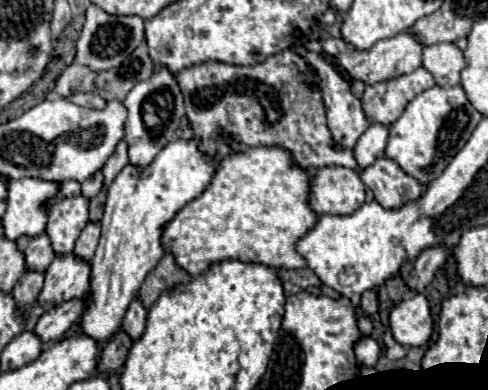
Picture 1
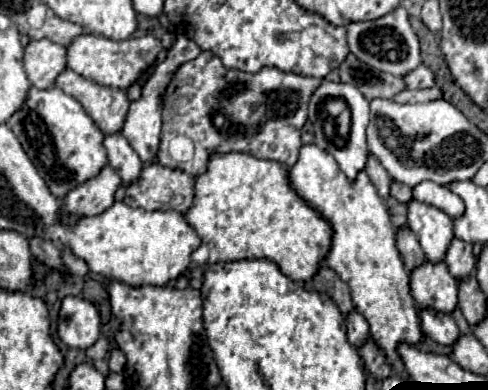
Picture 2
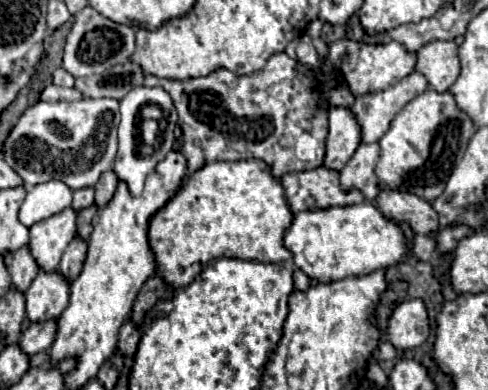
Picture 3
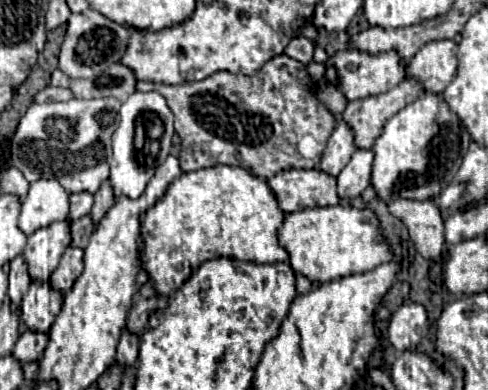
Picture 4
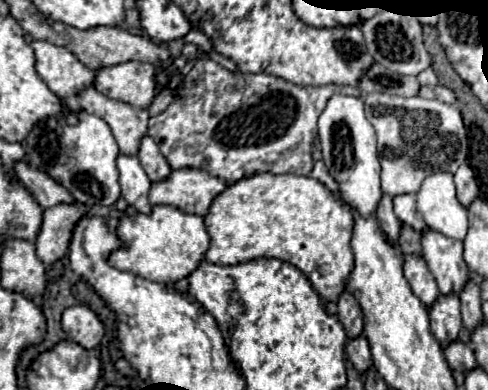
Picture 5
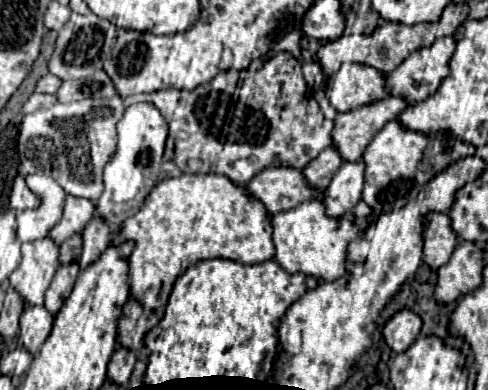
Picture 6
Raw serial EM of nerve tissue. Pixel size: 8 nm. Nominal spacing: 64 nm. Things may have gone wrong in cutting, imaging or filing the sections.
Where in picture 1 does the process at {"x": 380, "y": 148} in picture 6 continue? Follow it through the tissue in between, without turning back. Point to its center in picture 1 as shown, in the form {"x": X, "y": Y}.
{"x": 435, "y": 126}

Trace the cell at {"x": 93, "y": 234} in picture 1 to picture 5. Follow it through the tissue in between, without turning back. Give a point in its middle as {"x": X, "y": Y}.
{"x": 422, "y": 287}

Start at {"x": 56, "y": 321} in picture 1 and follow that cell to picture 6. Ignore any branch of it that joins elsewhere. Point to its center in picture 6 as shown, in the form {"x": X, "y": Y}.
{"x": 16, "y": 363}

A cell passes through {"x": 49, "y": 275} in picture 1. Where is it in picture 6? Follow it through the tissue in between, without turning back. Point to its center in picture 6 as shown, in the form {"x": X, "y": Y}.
{"x": 36, "y": 323}

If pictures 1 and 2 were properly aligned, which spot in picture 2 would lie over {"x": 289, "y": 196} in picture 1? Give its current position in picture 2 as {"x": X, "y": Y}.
{"x": 202, "y": 194}

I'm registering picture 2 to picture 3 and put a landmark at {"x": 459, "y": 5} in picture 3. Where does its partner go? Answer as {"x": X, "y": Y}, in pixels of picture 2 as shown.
{"x": 28, "y": 5}

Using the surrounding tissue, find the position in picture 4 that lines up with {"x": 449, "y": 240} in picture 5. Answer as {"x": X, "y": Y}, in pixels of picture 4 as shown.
{"x": 36, "y": 240}

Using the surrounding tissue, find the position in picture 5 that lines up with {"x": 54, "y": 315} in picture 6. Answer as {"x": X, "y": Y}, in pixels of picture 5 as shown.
{"x": 429, "y": 317}

